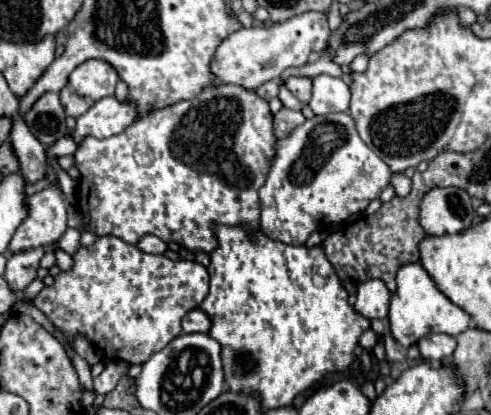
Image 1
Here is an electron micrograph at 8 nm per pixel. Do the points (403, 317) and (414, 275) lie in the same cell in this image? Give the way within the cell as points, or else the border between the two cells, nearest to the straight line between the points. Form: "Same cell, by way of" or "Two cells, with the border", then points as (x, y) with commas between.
Same cell, by way of (407, 312), (412, 287)

